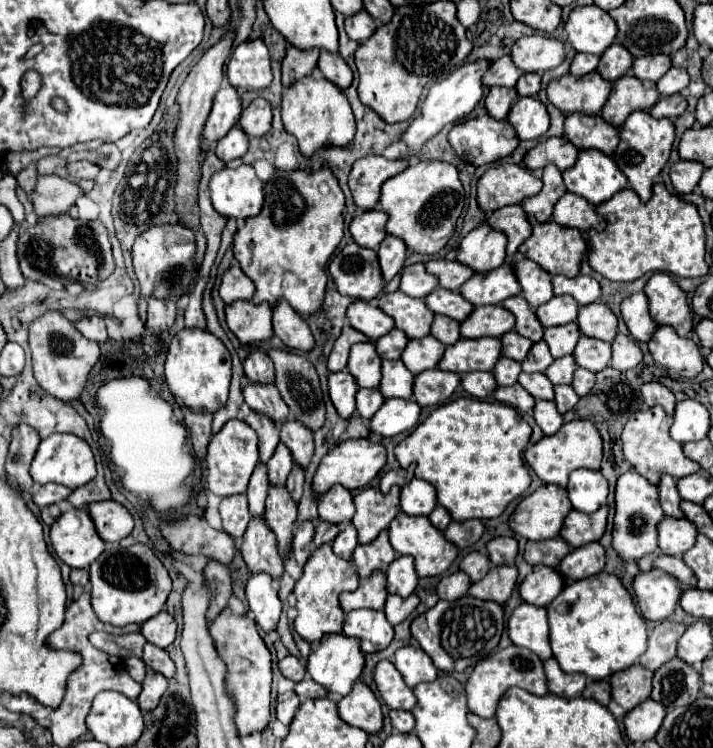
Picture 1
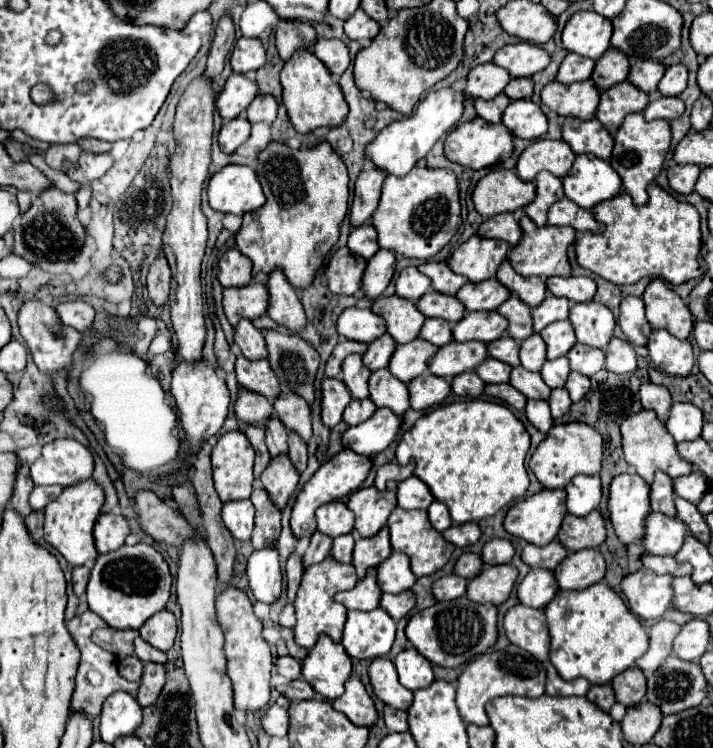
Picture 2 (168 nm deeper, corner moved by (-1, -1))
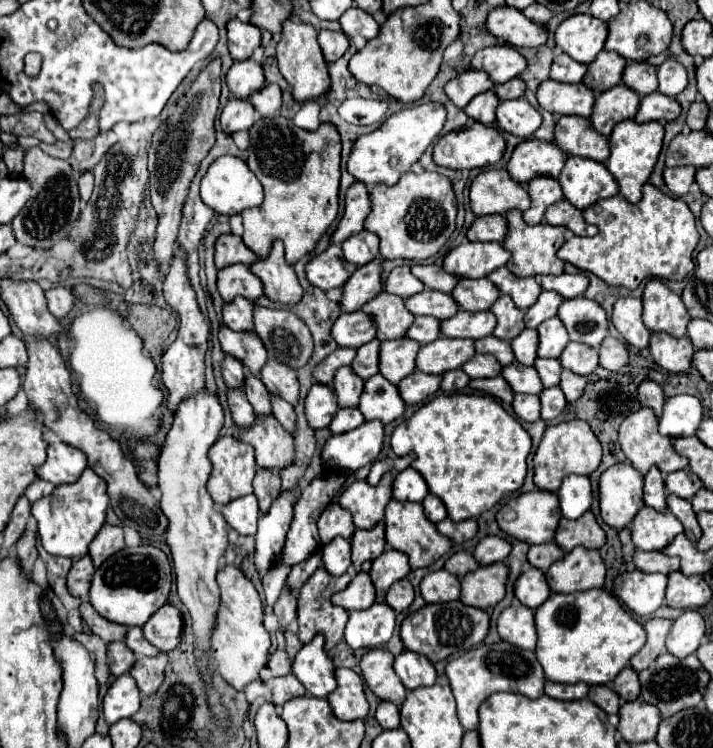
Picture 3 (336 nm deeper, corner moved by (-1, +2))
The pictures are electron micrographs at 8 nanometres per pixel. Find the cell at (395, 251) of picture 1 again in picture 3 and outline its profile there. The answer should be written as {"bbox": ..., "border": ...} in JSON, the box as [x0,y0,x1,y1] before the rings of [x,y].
{"bbox":[340,259,384,311],"border":[[[374,259],[354,271],[344,285],[344,297],[340,301],[342,311],[358,311],[366,301],[382,291],[382,263],[384,259]]]}

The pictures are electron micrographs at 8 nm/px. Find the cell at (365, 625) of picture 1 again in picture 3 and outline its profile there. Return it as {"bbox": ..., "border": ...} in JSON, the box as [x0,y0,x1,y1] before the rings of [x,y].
{"bbox":[344,603,396,649],"border":[[[374,603],[370,609],[350,613],[344,639],[352,649],[384,647],[394,631],[396,613],[386,603]]]}

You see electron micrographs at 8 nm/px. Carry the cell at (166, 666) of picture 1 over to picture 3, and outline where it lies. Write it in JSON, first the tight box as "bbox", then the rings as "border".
{"bbox":[126,627,160,657],"border":[[[140,627],[128,629],[126,645],[128,645],[138,657],[142,657],[142,655],[158,655],[158,653],[160,653],[156,647],[152,647],[152,643],[146,641],[146,637],[142,635],[142,629],[140,629]]]}

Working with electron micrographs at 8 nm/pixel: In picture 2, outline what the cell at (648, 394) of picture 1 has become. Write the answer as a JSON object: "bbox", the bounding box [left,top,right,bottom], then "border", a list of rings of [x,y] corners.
{"bbox":[640,382,672,422],"border":[[[654,382],[642,384],[640,386],[640,402],[646,410],[654,410],[662,422],[668,418],[672,400],[670,400],[670,392],[664,386],[658,386]]]}

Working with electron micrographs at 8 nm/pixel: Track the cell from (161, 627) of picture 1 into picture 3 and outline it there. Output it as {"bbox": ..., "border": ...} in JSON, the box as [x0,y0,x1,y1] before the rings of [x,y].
{"bbox":[142,603,182,653],"border":[[[166,603],[162,605],[142,627],[144,637],[156,645],[160,651],[168,653],[180,643],[180,633],[182,633],[182,615],[180,611]]]}

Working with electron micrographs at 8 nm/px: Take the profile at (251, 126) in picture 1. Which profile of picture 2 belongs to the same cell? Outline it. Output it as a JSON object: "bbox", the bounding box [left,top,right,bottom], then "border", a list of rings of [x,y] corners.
{"bbox":[246,94,278,124],"border":[[[258,94],[252,100],[252,104],[248,106],[246,116],[248,116],[248,120],[252,124],[256,124],[256,122],[270,122],[272,124],[274,118],[276,118],[276,108],[278,108],[278,104],[276,104],[276,98],[274,96]]]}

